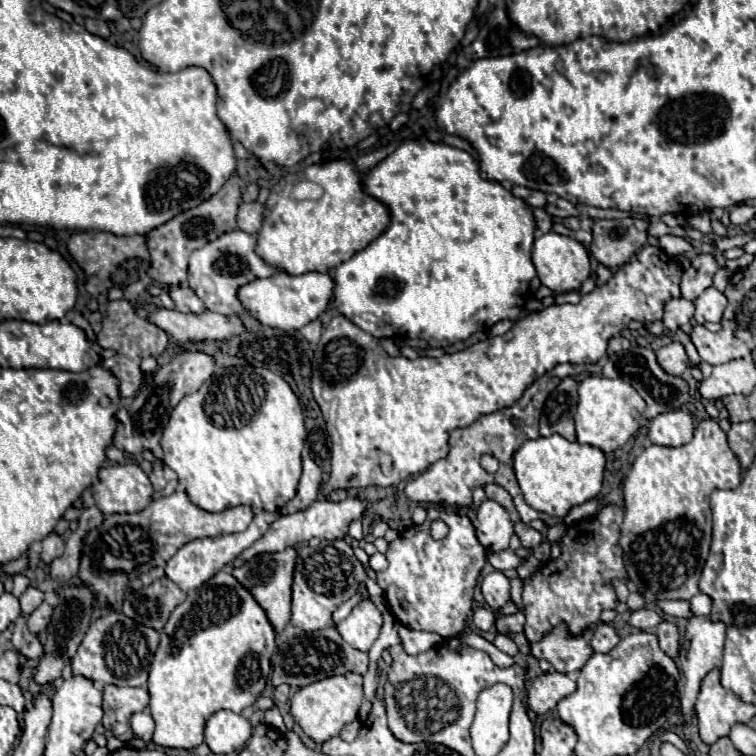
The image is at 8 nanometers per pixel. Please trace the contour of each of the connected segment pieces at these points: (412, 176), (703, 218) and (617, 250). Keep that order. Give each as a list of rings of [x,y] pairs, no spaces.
[[[409,139],[405,141],[399,149],[395,149],[389,157],[385,157],[379,165],[375,165],[363,179],[363,189],[371,197],[379,199],[385,203],[391,211],[391,223],[387,231],[377,237],[373,243],[369,243],[363,251],[355,253],[349,261],[341,263],[335,271],[335,299],[333,305],[335,309],[345,315],[349,321],[359,325],[363,331],[371,333],[376,338],[400,338],[409,337],[409,339],[425,339],[433,347],[447,347],[457,341],[467,339],[475,331],[489,329],[501,319],[517,319],[523,303],[527,299],[529,291],[529,281],[535,277],[535,267],[531,263],[531,245],[535,239],[537,223],[533,209],[519,197],[515,197],[511,191],[507,191],[501,183],[483,179],[479,173],[479,163],[463,149],[455,149],[443,143],[431,143],[429,139]]]
[[[703,211],[703,213],[697,213],[693,217],[689,217],[689,225],[699,229],[701,233],[705,235],[713,235],[713,229],[711,229],[711,221],[709,221],[709,213]]]
[[[601,219],[593,225],[591,255],[609,269],[619,269],[647,243],[647,221]]]

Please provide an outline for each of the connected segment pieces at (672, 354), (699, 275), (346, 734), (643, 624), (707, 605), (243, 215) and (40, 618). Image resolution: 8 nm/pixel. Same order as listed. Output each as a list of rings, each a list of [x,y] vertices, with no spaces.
[[[673,341],[657,351],[657,363],[663,367],[665,373],[679,377],[687,369],[687,353],[681,343]]]
[[[697,255],[691,261],[691,267],[683,273],[681,295],[685,299],[695,301],[707,287],[713,285],[715,271],[717,271],[717,263],[711,255]]]
[[[356,719],[343,727],[340,732],[340,737],[345,741],[353,741],[358,736],[362,726],[362,722],[359,719]]]
[[[645,607],[645,609],[633,611],[629,617],[629,623],[641,631],[649,631],[649,629],[655,629],[657,623],[661,623],[661,615],[655,609]]]
[[[697,593],[689,603],[691,603],[691,613],[695,617],[707,617],[711,611],[711,599],[703,593]]]
[[[259,201],[253,203],[243,203],[237,213],[237,225],[241,231],[247,233],[257,233],[261,229],[261,219],[263,219],[263,205]]]
[[[41,603],[41,605],[29,615],[29,619],[27,619],[29,631],[35,633],[35,635],[37,635],[37,633],[43,633],[45,627],[49,625],[51,615],[53,615],[53,607],[51,607],[49,603]]]

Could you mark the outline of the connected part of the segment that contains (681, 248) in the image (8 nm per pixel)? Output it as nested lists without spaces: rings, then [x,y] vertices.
[[[663,235],[659,237],[659,243],[661,243],[661,249],[665,249],[673,257],[693,251],[693,245],[685,237],[677,237],[677,235]]]

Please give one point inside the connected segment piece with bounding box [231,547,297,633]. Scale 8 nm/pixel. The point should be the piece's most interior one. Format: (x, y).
(268, 577)

